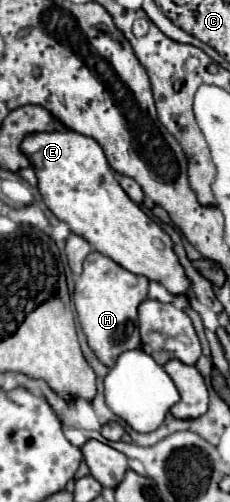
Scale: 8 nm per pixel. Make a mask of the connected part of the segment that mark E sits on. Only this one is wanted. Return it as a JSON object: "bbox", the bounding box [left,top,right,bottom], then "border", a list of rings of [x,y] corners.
{"bbox":[20,130,190,294],"border":[[[74,130],[34,132],[22,140],[20,150],[28,156],[36,172],[44,204],[58,220],[66,222],[74,234],[88,240],[100,254],[112,258],[122,268],[160,282],[172,294],[186,294],[190,280],[172,250],[170,236],[120,188],[104,150],[94,138]]]}

